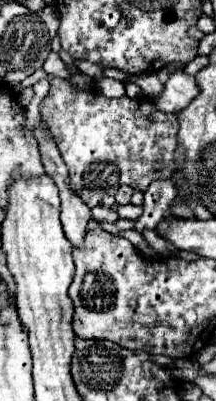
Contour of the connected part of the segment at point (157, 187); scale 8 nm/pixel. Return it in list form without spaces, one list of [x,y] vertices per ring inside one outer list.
[[[153,181],[145,191],[143,215],[135,221],[135,231],[143,233],[145,229],[155,229],[157,223],[165,217],[169,203],[175,199],[175,187],[169,181]]]

